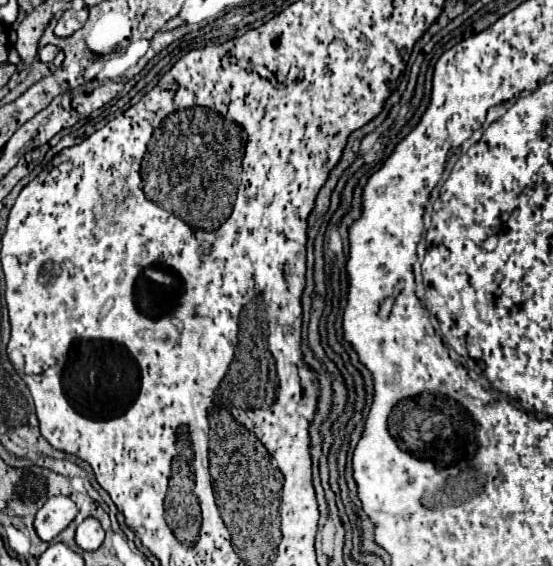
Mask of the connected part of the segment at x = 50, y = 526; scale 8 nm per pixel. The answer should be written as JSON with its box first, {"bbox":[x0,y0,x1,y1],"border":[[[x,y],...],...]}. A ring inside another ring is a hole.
{"bbox":[34,497,78,541],"border":[[[50,497],[44,503],[44,507],[36,513],[34,529],[42,541],[52,541],[62,529],[66,529],[74,521],[76,513],[78,509],[70,497]]]}

